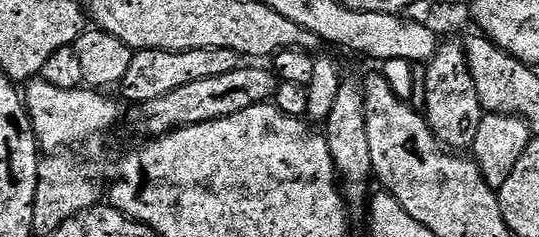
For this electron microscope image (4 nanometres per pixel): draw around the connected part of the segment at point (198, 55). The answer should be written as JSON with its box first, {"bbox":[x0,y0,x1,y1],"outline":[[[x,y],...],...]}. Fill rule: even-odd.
{"bbox":[117,49,241,105],"outline":[[[189,49],[188,51],[148,51],[134,52],[129,61],[129,70],[123,80],[117,84],[120,91],[131,105],[157,101],[157,97],[165,97],[165,93],[173,93],[173,89],[181,89],[181,85],[193,85],[193,81],[205,81],[205,77],[221,77],[221,73],[233,73],[233,69],[241,66],[241,56],[233,49]]]}

